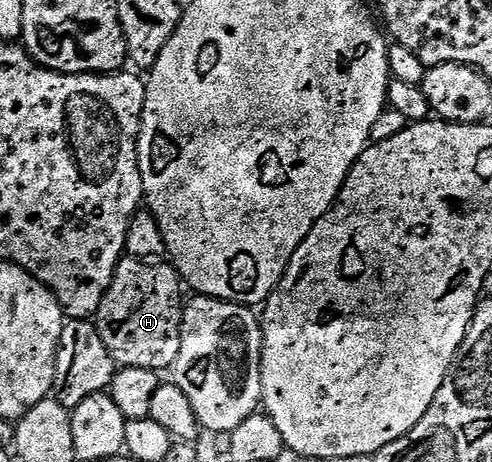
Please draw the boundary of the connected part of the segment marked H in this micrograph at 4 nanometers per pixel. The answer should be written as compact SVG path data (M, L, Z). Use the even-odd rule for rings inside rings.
M121 258L98 312L99 333L120 367L163 372L175 364L184 340L184 291L186 284L171 262Z

